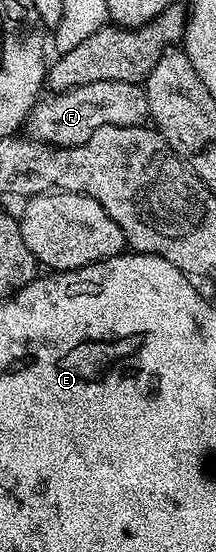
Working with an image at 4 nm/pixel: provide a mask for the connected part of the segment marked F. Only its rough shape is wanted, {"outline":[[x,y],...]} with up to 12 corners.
{"outline":[[89,82],[40,99],[30,135],[72,148],[148,119],[143,84]]}

